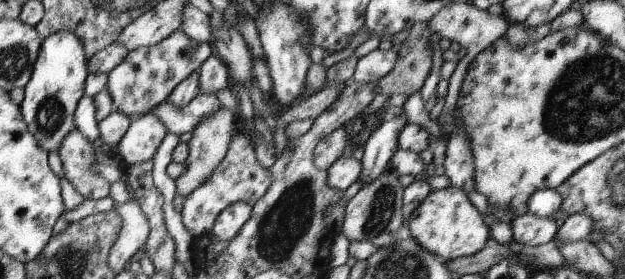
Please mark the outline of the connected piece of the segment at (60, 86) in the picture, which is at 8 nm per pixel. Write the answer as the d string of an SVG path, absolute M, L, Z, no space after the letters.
M57 31L57 33L49 35L45 41L41 42L35 63L31 67L29 81L23 87L23 99L18 106L21 112L21 119L27 126L27 131L33 135L33 139L37 142L37 147L41 151L45 151L46 154L49 152L57 153L59 147L61 147L61 141L65 139L65 135L69 135L69 131L75 129L73 113L75 113L77 102L83 95L83 86L85 85L85 77L87 77L86 65L84 49L72 31Z

